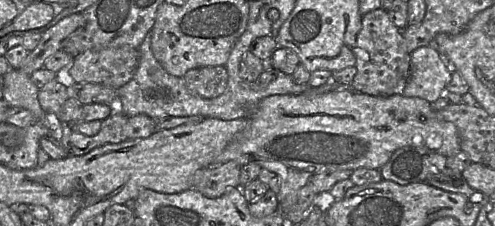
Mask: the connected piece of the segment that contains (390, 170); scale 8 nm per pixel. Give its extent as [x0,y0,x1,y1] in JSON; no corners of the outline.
[379,146,447,185]

